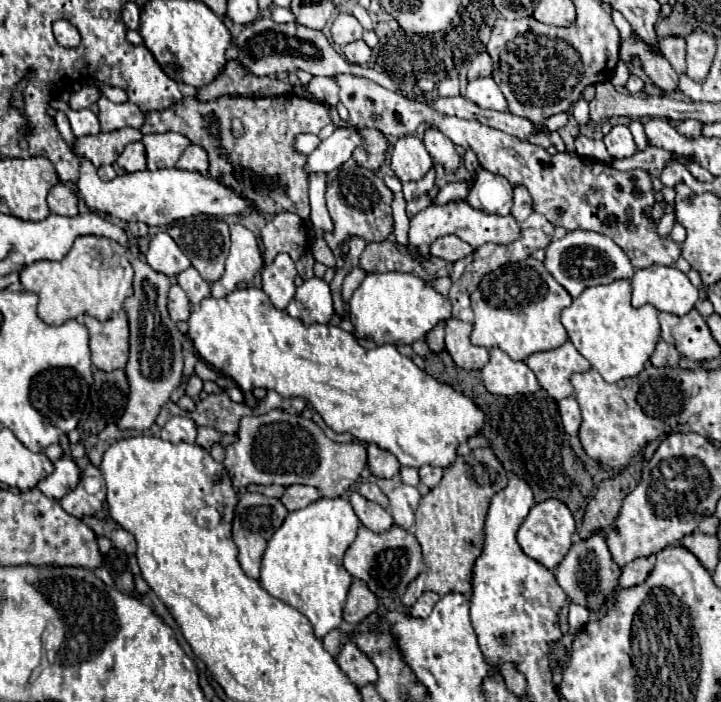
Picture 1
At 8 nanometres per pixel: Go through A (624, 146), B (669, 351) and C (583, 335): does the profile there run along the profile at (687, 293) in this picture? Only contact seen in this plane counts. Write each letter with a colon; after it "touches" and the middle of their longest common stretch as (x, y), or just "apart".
A: apart
B: apart
C: touches (644, 304)

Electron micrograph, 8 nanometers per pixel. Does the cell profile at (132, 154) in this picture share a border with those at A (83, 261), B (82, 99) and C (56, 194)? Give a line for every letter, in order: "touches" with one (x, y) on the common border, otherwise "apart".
A: apart
B: apart
C: apart

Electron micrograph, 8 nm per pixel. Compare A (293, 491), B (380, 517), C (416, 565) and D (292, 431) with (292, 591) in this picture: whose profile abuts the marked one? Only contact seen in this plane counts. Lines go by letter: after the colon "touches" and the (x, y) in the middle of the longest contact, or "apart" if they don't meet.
A: touches (304, 506)
B: touches (354, 512)
C: touches (345, 553)
D: touches (331, 498)

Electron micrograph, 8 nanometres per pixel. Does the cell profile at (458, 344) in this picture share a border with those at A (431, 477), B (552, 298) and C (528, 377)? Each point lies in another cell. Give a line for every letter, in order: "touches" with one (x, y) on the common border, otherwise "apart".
A: apart
B: touches (473, 343)
C: touches (487, 361)

